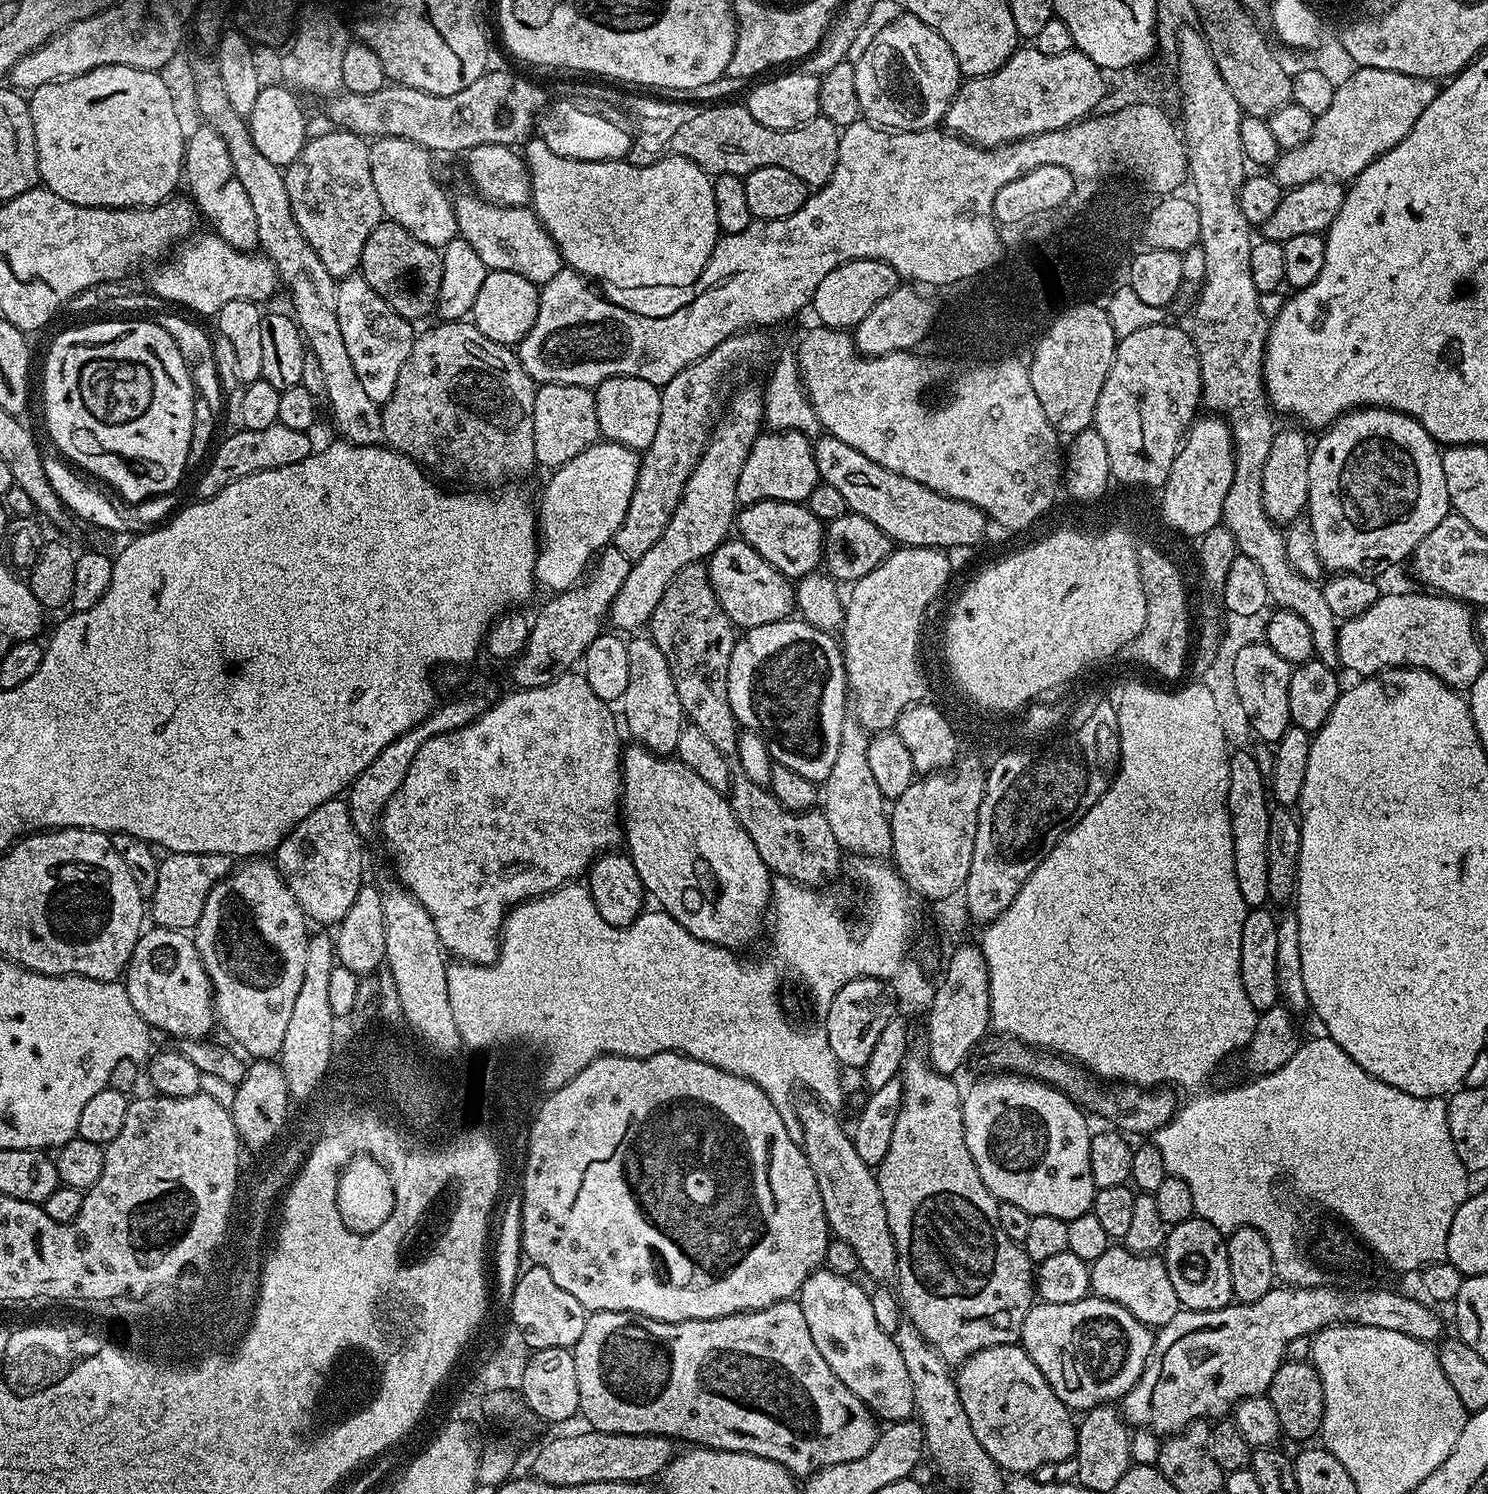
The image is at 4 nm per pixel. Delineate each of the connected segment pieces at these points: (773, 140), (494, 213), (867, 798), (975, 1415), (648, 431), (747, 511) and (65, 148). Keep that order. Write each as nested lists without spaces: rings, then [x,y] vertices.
[[[726,104],[699,109],[676,131],[670,148],[675,155],[694,161],[711,176],[732,173],[743,178],[765,166],[779,166],[798,175],[810,188],[817,188],[827,182],[836,165],[839,133],[836,124],[822,115],[802,127],[774,130],[758,122],[747,105]]]
[[[479,194],[456,196],[454,207],[458,222],[459,239],[470,242],[482,258],[482,262],[493,272],[513,272],[522,274],[537,286],[543,286],[565,267],[564,259],[552,236],[542,226],[540,219],[528,206],[505,206],[492,204]]]
[[[847,713],[843,720],[842,745],[839,746],[837,761],[822,784],[822,811],[843,851],[850,850],[882,860],[892,852],[892,828],[886,798],[870,771],[870,740],[868,729],[862,727],[855,713]]]
[[[1019,1343],[978,1350],[978,1354],[959,1365],[954,1379],[962,1398],[962,1407],[966,1409],[966,1418],[970,1418],[970,1430],[974,1430],[974,1438],[982,1442],[982,1450],[986,1450],[986,1454],[990,1454],[990,1458],[994,1458],[994,1462],[1005,1473],[1036,1474],[1039,1468],[1047,1464],[1060,1464],[1063,1460],[1071,1461],[1075,1457],[1077,1421],[1072,1421],[1073,1413],[1060,1401],[1058,1394],[1054,1394],[1042,1370],[1034,1366],[1027,1350]]]
[[[615,376],[596,385],[594,391],[594,410],[598,412],[598,426],[603,439],[637,450],[648,448],[650,442],[654,442],[658,418],[662,415],[662,398],[657,385],[646,382],[646,378]]]
[[[760,500],[756,504],[741,507],[738,512],[738,536],[745,540],[770,566],[777,568],[782,575],[789,578],[801,578],[815,573],[821,567],[824,554],[825,525],[803,503],[791,504],[785,500]]]
[[[117,64],[98,66],[86,74],[71,76],[69,80],[51,80],[49,84],[31,89],[27,102],[30,118],[34,122],[34,142],[38,154],[40,184],[54,194],[58,194],[58,198],[66,198],[66,202],[74,202],[78,206],[90,206],[91,208],[153,208],[154,205],[169,199],[175,193],[172,191],[182,184],[186,139],[181,127],[178,126],[177,115],[174,114],[170,90],[162,82],[159,71],[147,72],[134,66],[118,66]]]

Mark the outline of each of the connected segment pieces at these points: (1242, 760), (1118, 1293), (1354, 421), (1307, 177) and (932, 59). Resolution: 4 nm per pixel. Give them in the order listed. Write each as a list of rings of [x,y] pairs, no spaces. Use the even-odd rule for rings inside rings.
[[[1233,751],[1228,758],[1230,766],[1230,786],[1228,787],[1228,813],[1230,814],[1230,830],[1234,838],[1234,874],[1238,878],[1238,890],[1242,890],[1242,898],[1249,909],[1263,908],[1269,903],[1268,879],[1266,878],[1266,830],[1270,830],[1268,813],[1270,796],[1266,791],[1266,777],[1258,770],[1258,762],[1251,751]]]
[[[1109,1246],[1102,1258],[1091,1261],[1090,1282],[1095,1295],[1126,1306],[1134,1318],[1153,1330],[1159,1330],[1182,1310],[1178,1293],[1174,1291],[1174,1282],[1170,1282],[1170,1274],[1163,1259],[1156,1254],[1141,1254],[1123,1246]]]
[[[1371,406],[1357,408],[1339,416],[1333,424],[1328,425],[1317,436],[1320,437],[1314,440],[1308,453],[1310,490],[1308,491],[1306,515],[1314,534],[1314,550],[1318,550],[1321,569],[1332,574],[1349,572],[1359,576],[1375,577],[1376,572],[1386,571],[1391,564],[1396,564],[1399,560],[1407,561],[1418,546],[1418,542],[1422,542],[1422,538],[1426,538],[1426,534],[1430,534],[1430,530],[1434,530],[1434,526],[1438,526],[1438,522],[1442,522],[1442,518],[1449,516],[1450,505],[1446,490],[1446,474],[1442,470],[1442,458],[1440,457],[1441,445],[1437,444],[1436,439],[1407,412],[1396,412],[1393,408],[1373,408]]]
[[[1357,67],[1353,76],[1336,84],[1334,102],[1312,126],[1312,136],[1302,146],[1281,151],[1274,161],[1274,179],[1281,189],[1297,188],[1315,180],[1351,182],[1376,156],[1381,156],[1414,130],[1422,110],[1434,102],[1437,81],[1398,74],[1390,70]]]
[[[902,14],[885,26],[854,67],[854,86],[863,119],[898,132],[936,128],[962,83],[954,50],[946,46],[946,38],[911,14]]]

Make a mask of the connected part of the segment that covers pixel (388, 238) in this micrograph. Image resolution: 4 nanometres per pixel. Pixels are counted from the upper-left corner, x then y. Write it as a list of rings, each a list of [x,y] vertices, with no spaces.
[[[385,218],[370,230],[370,238],[366,238],[366,246],[362,246],[358,272],[386,298],[395,312],[402,314],[402,318],[419,322],[427,312],[433,311],[436,303],[436,287],[442,274],[440,258],[437,249],[426,246],[426,242],[418,242],[414,234],[406,234],[402,226]]]

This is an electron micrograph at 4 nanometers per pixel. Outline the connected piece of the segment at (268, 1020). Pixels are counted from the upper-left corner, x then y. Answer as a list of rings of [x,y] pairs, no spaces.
[[[248,858],[237,863],[228,876],[210,890],[206,906],[202,906],[202,918],[196,923],[194,939],[208,981],[212,984],[214,1016],[219,1027],[221,1024],[237,1045],[232,1044],[237,1049],[245,1048],[249,1057],[258,1060],[279,1057],[298,989],[302,987],[302,974],[306,974],[309,935],[310,924],[304,911],[280,875],[280,869],[268,858]]]

